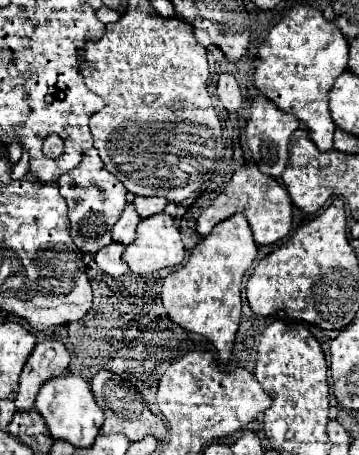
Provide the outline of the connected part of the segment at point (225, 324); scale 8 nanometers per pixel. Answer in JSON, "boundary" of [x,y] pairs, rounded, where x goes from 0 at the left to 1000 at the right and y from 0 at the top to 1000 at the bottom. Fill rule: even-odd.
{"boundary":[[[680,473],[607,490],[596,508],[557,525],[524,565],[524,578],[490,587],[451,622],[451,666],[468,697],[518,727],[568,736],[607,771],[607,789],[635,798],[674,679],[674,609],[708,582],[719,543]]]}

